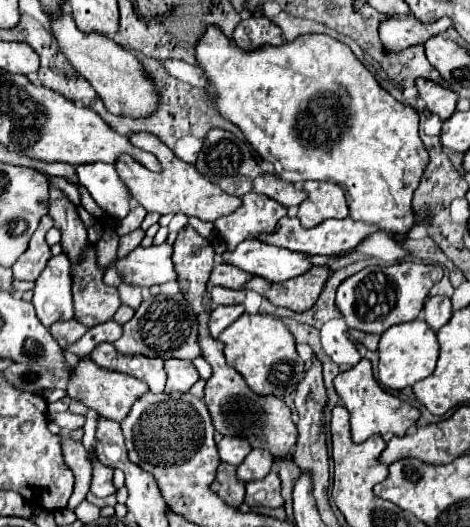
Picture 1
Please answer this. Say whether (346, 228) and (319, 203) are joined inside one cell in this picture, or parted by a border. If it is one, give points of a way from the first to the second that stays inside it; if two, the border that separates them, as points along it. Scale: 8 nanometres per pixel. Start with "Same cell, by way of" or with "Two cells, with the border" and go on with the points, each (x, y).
Two cells, with the border (297, 218), (300, 220), (302, 227), (312, 228), (326, 219), (343, 219), (349, 216)

